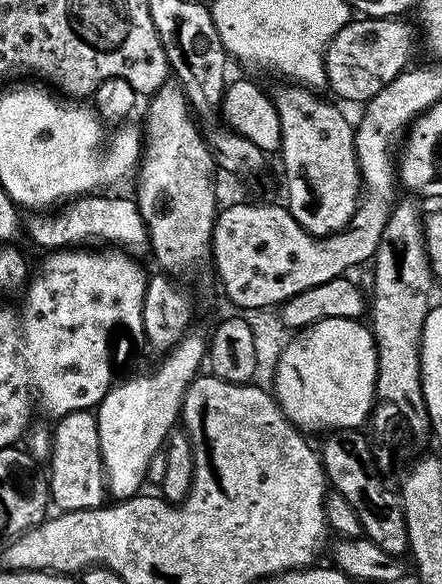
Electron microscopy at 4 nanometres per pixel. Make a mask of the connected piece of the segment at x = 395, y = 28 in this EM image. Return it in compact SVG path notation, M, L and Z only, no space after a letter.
M402 17L351 18L350 23L344 25L344 29L340 29L340 33L336 33L336 37L332 37L332 41L326 47L326 81L329 90L334 90L340 98L347 99L350 103L364 105L369 99L376 97L376 93L380 93L380 89L384 89L384 85L388 85L400 72L407 70L411 60L409 61L410 31L406 28L406 21Z

